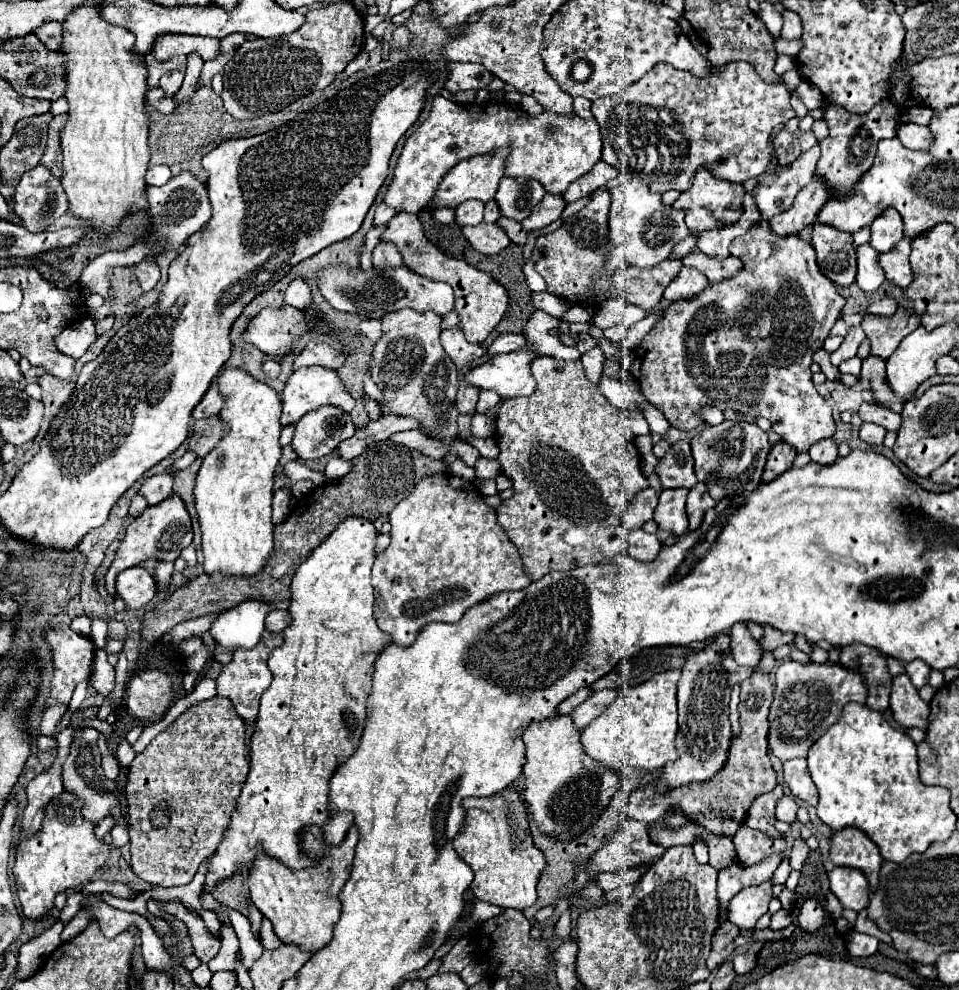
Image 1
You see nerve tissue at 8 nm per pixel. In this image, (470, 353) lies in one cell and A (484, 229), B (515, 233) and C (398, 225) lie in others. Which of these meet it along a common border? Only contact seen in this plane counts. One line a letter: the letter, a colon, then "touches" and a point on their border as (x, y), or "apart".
A: apart
B: apart
C: touches (464, 336)

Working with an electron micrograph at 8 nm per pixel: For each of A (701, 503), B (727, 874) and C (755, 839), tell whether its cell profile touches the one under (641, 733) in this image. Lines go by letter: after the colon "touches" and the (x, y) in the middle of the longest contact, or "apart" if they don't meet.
A: apart
B: apart
C: apart

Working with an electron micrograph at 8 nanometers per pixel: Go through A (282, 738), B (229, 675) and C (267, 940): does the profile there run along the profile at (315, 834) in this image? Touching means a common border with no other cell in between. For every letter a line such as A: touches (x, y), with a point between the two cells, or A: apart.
A: touches (300, 848)
B: apart
C: touches (273, 929)

